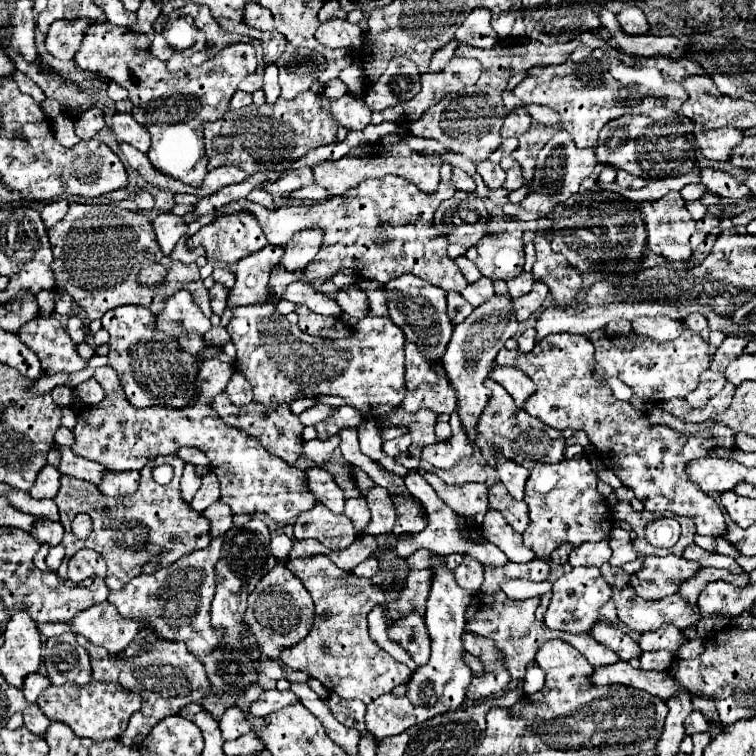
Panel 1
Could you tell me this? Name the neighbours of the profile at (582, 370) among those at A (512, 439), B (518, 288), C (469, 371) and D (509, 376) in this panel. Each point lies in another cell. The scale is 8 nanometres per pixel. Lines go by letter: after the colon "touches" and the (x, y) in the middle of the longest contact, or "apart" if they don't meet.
A: touches (541, 420)
B: apart
C: touches (497, 354)
D: touches (525, 375)

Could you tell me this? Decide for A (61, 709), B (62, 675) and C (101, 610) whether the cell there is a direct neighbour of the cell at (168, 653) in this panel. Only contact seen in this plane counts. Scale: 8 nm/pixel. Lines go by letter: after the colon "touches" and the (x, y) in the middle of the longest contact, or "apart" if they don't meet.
A: touches (127, 689)
B: touches (90, 663)
C: touches (105, 648)

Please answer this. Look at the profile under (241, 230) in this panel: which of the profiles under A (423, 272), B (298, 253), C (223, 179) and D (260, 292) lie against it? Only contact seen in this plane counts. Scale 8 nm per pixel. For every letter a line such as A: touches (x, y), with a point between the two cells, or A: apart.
A: touches (250, 216)
B: apart
C: apart
D: touches (249, 253)

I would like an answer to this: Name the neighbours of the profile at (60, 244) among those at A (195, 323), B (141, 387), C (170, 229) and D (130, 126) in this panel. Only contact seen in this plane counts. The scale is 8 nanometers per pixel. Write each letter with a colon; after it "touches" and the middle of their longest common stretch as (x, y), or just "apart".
A: touches (191, 299)
B: touches (130, 304)
C: touches (157, 240)
D: apart

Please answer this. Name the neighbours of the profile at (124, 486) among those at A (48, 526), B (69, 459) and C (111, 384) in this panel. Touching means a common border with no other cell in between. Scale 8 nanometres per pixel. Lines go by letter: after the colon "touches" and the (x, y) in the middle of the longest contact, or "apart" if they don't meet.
A: apart
B: touches (102, 477)
C: touches (122, 471)

